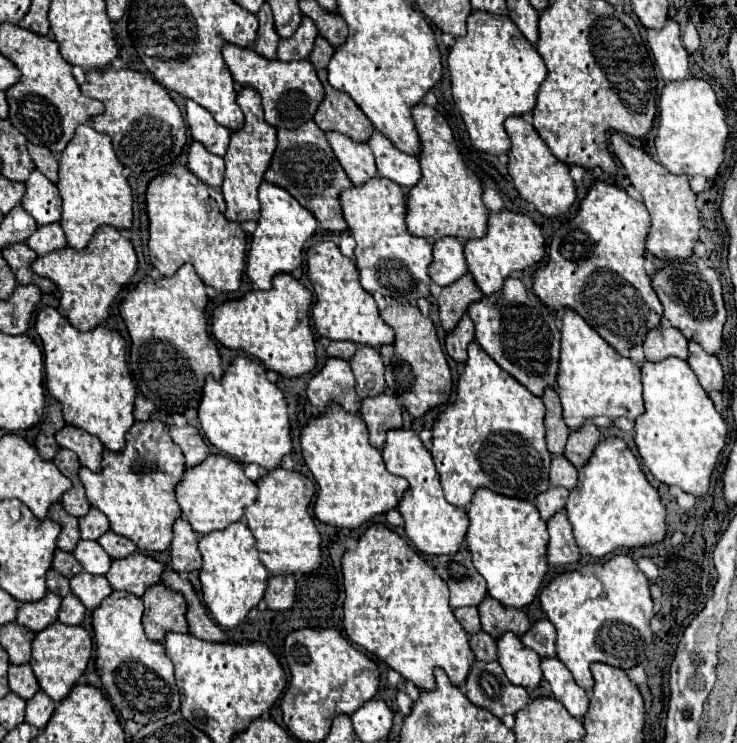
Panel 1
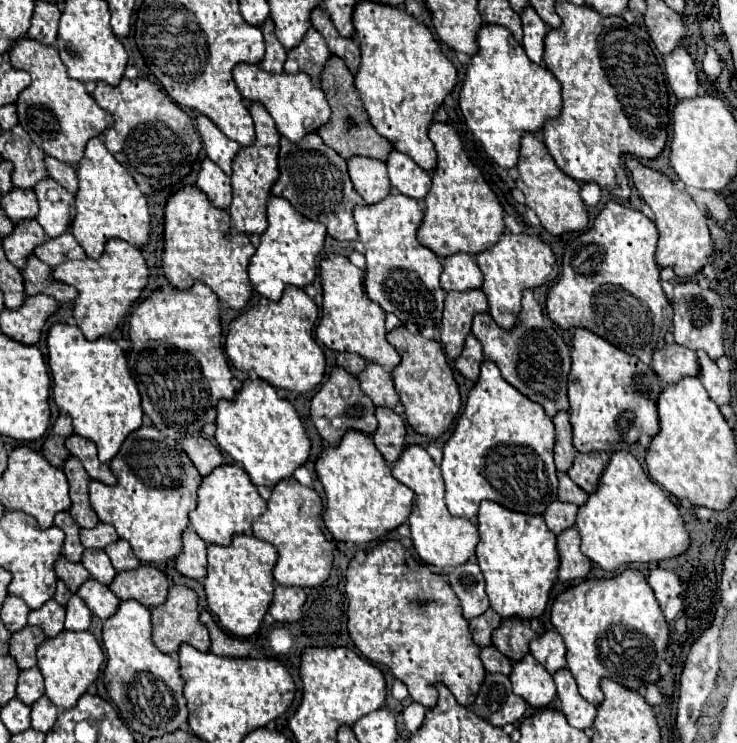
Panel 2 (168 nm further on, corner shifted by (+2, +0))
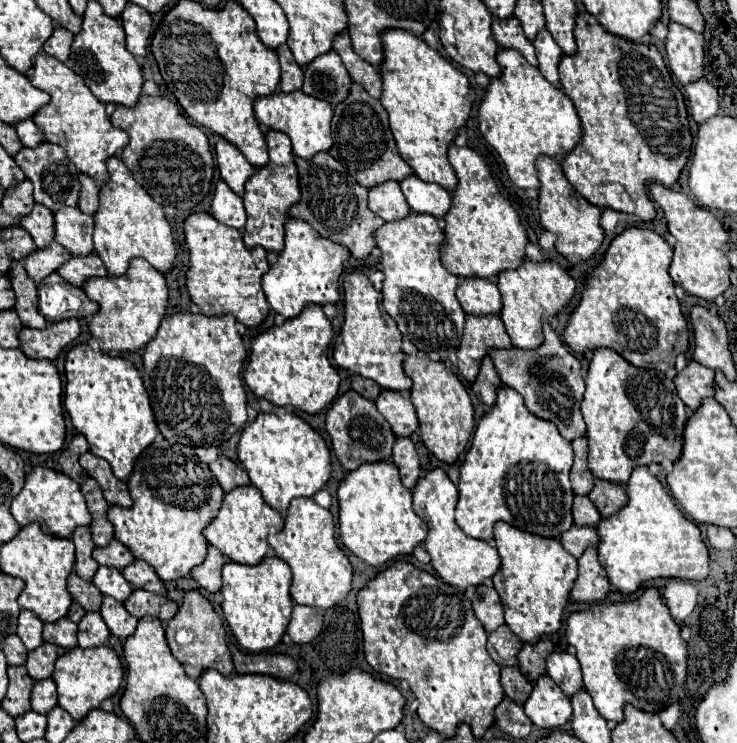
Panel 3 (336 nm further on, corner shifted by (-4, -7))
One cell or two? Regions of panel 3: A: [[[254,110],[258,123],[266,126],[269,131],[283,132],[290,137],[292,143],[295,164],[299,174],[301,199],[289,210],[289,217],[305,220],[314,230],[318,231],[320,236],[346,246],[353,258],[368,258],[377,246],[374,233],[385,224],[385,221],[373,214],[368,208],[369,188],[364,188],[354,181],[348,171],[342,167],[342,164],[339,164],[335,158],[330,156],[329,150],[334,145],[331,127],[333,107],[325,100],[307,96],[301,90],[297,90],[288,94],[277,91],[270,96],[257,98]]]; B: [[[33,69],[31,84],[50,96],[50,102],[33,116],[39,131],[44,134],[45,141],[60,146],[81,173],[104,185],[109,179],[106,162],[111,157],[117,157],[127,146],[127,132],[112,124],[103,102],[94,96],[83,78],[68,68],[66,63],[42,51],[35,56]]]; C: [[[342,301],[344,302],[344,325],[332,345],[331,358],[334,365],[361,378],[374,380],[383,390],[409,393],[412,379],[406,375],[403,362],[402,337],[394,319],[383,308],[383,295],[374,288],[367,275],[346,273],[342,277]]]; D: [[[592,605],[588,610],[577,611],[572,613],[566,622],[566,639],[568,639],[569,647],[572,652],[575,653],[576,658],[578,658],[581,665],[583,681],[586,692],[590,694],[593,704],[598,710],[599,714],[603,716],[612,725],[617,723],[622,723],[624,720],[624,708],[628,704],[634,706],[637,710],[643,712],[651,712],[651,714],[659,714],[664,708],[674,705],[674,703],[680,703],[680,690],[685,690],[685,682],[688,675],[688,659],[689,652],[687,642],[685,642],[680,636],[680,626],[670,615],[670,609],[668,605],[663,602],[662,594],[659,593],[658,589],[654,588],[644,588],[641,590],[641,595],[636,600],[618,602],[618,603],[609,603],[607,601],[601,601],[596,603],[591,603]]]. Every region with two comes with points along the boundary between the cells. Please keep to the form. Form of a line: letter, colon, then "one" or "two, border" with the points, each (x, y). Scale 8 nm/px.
A: two, border (328, 152), (319, 151), (309, 159), (295, 157)
B: one
C: one
D: one

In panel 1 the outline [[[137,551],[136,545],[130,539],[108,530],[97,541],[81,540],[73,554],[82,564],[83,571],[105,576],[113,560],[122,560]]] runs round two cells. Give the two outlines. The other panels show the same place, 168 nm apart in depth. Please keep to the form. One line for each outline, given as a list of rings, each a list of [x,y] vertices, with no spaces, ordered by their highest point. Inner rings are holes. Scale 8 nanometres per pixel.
[[[108,530],[97,540],[113,560],[122,560],[138,551],[130,539],[118,536],[112,530]]]
[[[81,540],[73,554],[77,561],[82,564],[83,571],[87,571],[91,575],[105,576],[113,561],[98,543],[98,540]]]

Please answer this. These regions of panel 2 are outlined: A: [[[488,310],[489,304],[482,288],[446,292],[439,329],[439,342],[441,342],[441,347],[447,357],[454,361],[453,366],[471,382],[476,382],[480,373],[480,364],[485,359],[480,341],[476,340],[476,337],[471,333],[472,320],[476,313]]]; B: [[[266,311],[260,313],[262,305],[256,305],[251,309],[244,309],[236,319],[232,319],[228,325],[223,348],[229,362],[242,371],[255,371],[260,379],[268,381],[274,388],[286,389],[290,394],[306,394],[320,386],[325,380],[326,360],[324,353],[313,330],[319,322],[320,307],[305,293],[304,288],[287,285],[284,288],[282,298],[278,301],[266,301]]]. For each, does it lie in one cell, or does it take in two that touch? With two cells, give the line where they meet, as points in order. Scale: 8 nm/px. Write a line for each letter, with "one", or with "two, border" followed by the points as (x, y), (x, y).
A: two, border (470, 331), (463, 341), (461, 350), (452, 359)
B: one

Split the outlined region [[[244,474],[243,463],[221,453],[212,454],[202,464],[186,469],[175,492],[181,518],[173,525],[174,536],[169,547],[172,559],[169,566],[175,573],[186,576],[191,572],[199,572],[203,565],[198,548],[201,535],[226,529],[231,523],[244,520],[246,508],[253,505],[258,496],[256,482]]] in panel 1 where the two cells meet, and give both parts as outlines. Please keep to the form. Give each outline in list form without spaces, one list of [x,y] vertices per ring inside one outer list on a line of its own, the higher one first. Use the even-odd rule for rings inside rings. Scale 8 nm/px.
[[[221,453],[212,454],[202,464],[187,468],[175,492],[181,518],[188,521],[200,537],[244,520],[246,508],[253,505],[258,496],[256,482],[244,474],[243,463]]]
[[[178,518],[173,525],[173,541],[169,552],[171,561],[169,566],[175,573],[186,576],[191,572],[199,572],[203,565],[203,557],[198,548],[199,534],[196,534],[190,523]]]

